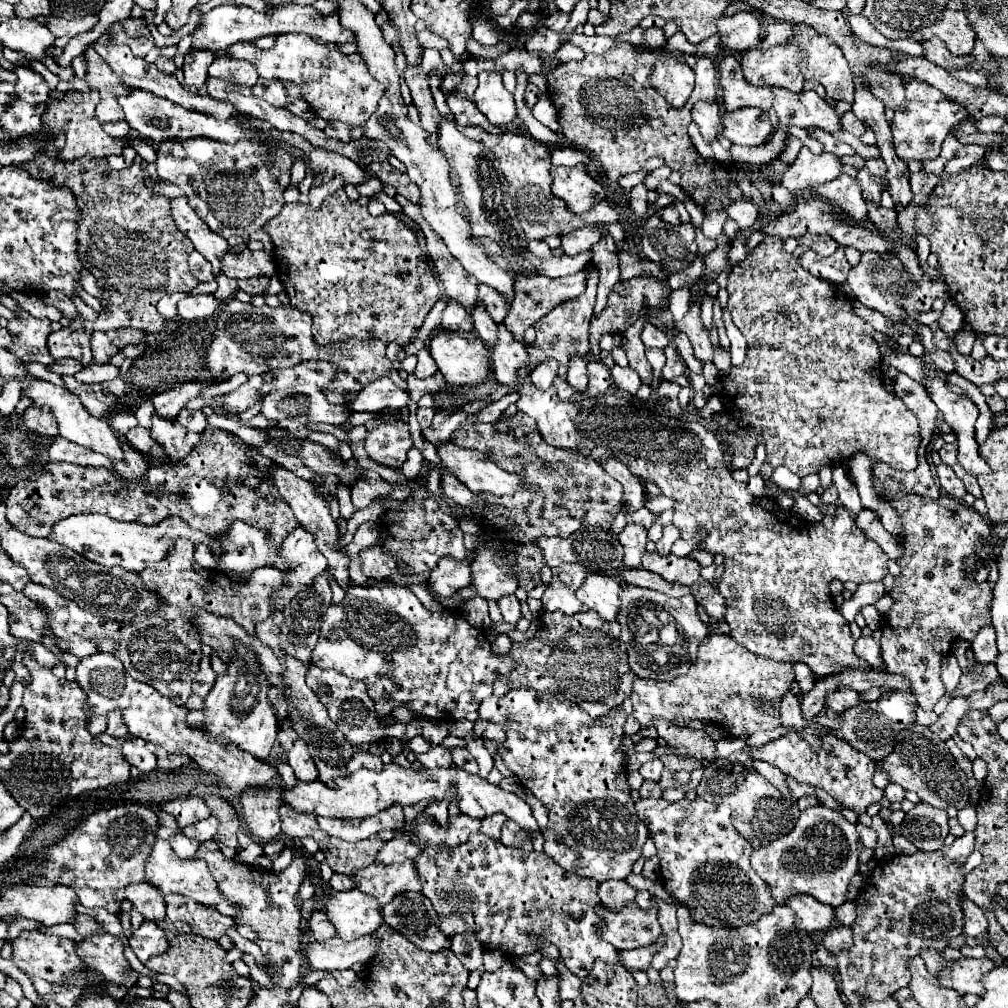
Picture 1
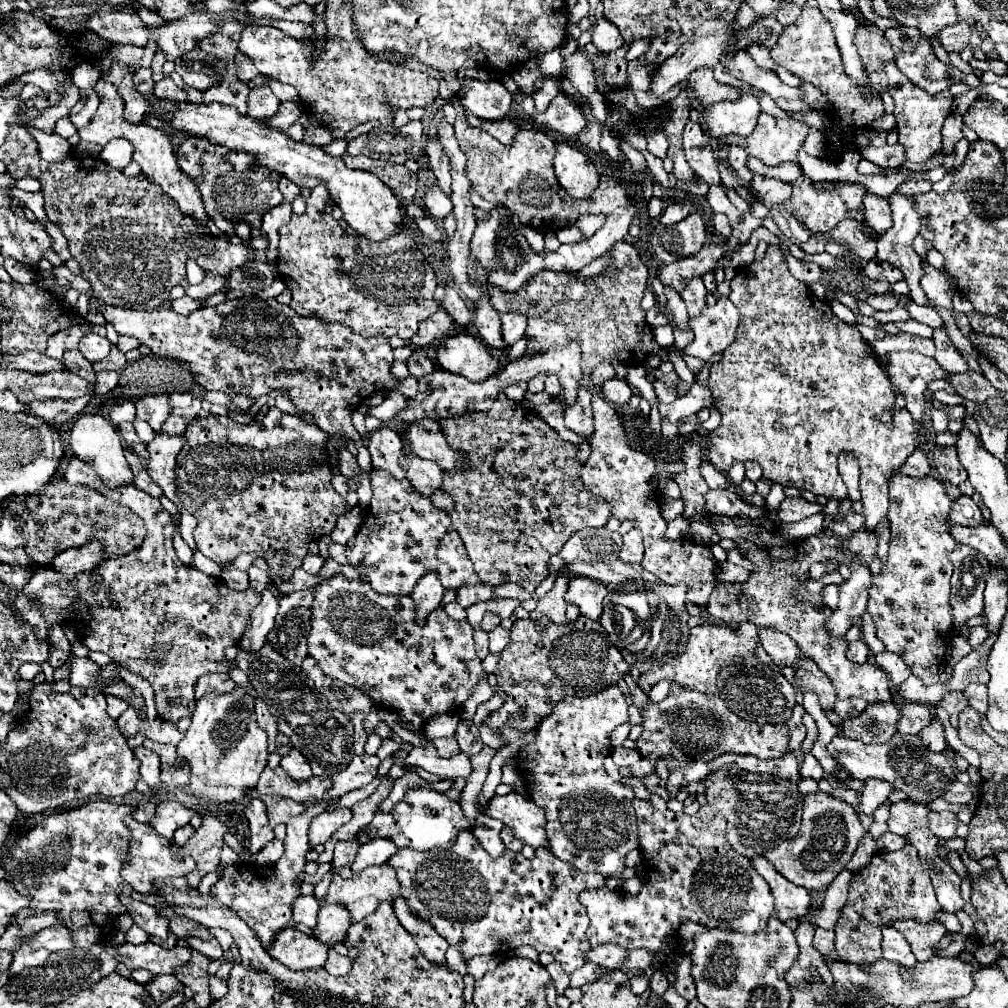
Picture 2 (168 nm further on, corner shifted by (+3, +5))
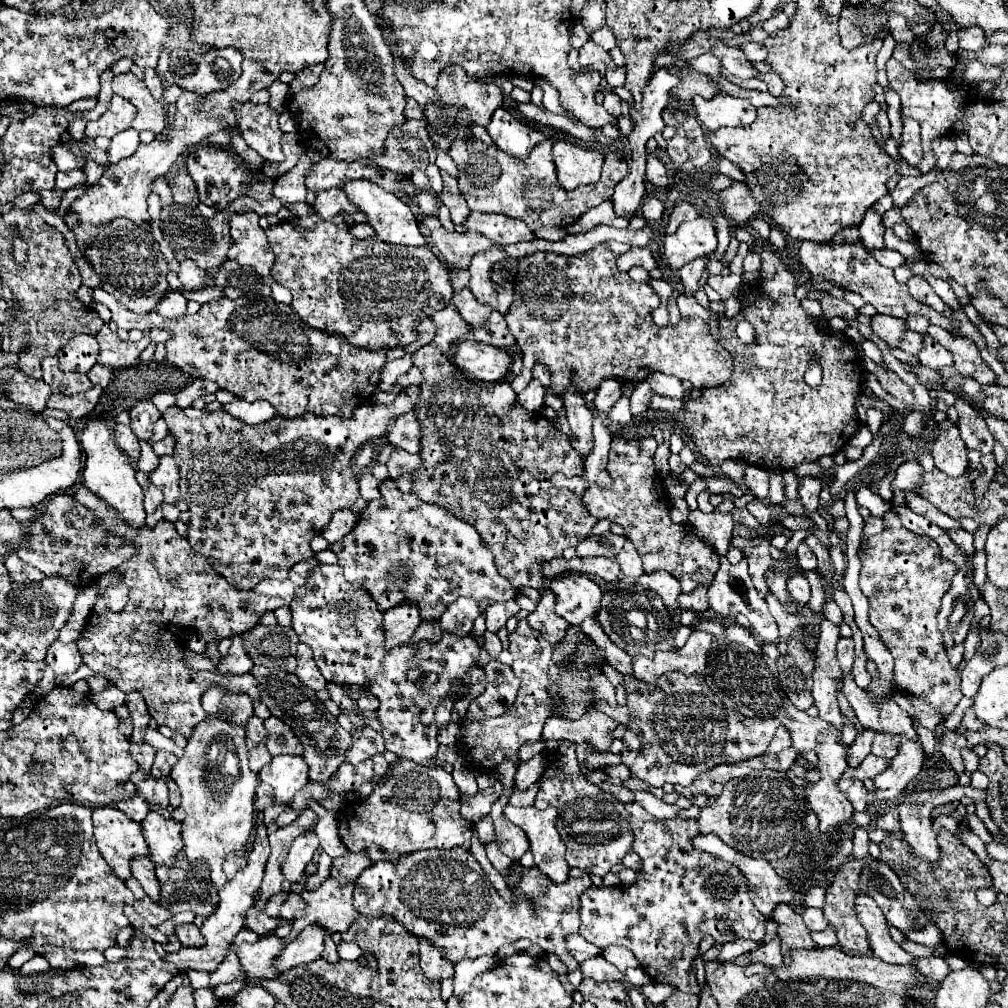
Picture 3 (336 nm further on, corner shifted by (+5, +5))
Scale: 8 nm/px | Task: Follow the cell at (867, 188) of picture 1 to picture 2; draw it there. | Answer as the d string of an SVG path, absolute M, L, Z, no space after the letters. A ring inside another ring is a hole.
M867 194L865 196L865 222L869 228L873 228L877 234L885 234L891 226L891 208L889 202L885 198L879 198L875 194Z

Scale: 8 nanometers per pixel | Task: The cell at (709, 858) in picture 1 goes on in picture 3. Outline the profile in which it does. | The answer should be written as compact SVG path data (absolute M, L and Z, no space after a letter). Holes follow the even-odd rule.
M637 802L625 804L629 814L629 822L635 834L633 852L641 858L641 870L637 882L633 886L591 886L581 894L581 930L579 934L599 946L611 946L619 944L629 948L645 972L655 982L665 982L677 986L681 992L693 992L699 994L695 970L691 970L691 962L697 956L699 942L703 936L713 936L715 942L729 942L735 938L745 940L763 940L765 936L765 916L755 910L751 898L749 898L749 884L745 882L743 874L733 868L731 862L725 862L723 858L713 858L713 854L705 854L699 850L693 850L693 838L699 832L697 820L685 820L685 818L671 818L671 820L655 820L651 814Z

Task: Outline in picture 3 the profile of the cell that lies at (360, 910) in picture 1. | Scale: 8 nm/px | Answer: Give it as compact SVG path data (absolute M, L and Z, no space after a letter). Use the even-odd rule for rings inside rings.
M307 926L305 930L301 930L301 934L293 942L289 942L277 956L277 960L275 960L277 970L287 972L293 966L309 964L309 962L321 958L327 934L329 932L319 926Z

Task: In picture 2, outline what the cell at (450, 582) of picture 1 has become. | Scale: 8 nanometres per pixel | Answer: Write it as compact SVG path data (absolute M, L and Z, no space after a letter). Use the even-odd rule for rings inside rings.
M427 574L417 582L411 598L415 602L415 622L419 626L423 626L427 616L435 608L439 608L443 594L445 594L445 590L443 590L443 586L439 586L439 580L435 578L435 574Z

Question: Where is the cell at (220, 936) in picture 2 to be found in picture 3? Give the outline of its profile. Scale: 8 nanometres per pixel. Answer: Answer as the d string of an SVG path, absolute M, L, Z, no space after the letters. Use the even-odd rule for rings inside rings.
M229 714L207 716L187 740L185 754L177 760L171 770L171 778L181 790L181 806L175 808L173 818L181 822L181 838L185 856L195 860L207 860L210 865L210 879L217 889L222 889L228 878L222 864L229 854L241 850L253 828L253 796L259 784L259 776L249 768L249 754L245 748L245 726L233 726ZM227 726L233 728L233 736L223 734ZM241 742L241 744L239 744ZM209 846L209 848L199 848Z

